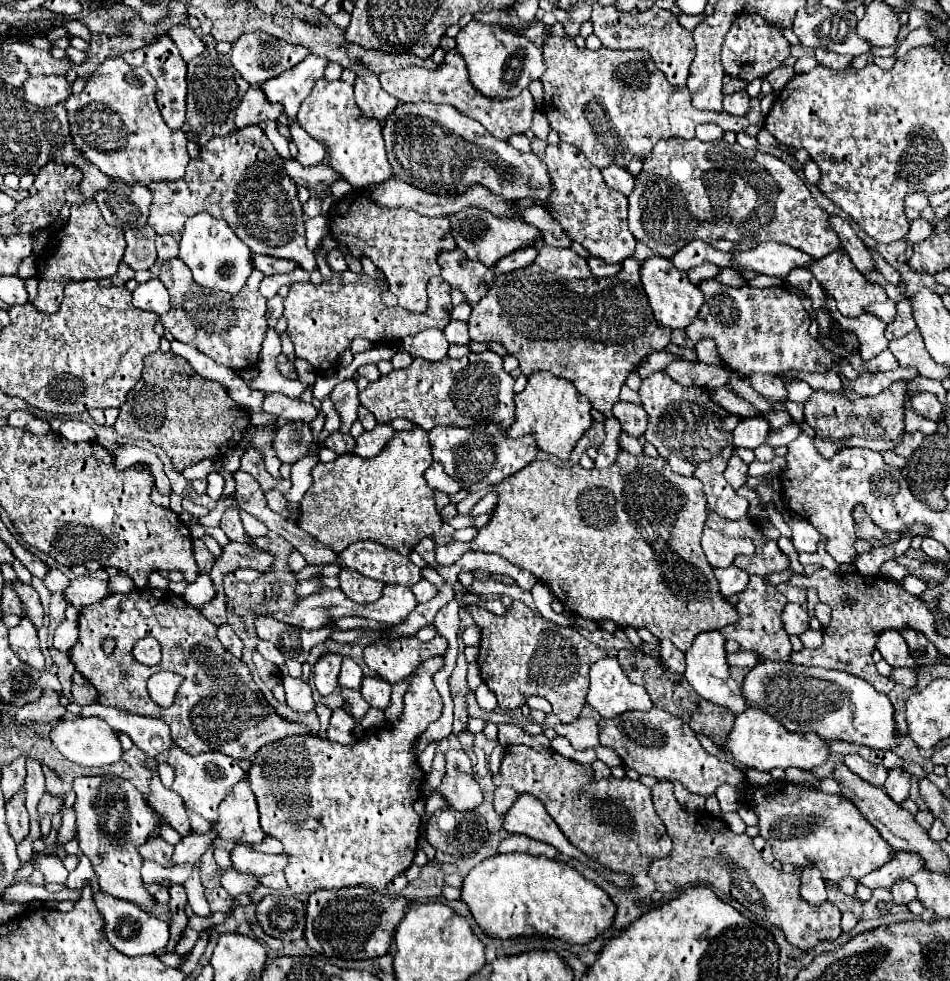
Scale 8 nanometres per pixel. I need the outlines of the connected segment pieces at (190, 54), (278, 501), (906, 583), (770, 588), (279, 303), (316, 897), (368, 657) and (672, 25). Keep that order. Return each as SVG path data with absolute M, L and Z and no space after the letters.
M173 25L173 27L169 27L167 35L173 39L173 43L177 45L179 53L185 61L191 61L195 55L201 55L205 49L203 41L195 35L195 31L189 25Z
M267 491L265 497L267 497L267 503L269 503L271 511L279 513L283 519L289 517L289 511L287 511L287 499L285 499L279 491Z
M907 575L903 578L901 584L907 589L907 591L911 591L911 593L917 595L917 597L923 595L923 593L927 591L927 583L912 575Z
M753 575L749 579L749 585L743 593L739 593L739 603L737 603L737 611L741 615L739 623L729 625L723 629L723 635L727 639L733 639L741 645L743 651L757 651L761 655L761 659L771 659L771 661L789 661L791 655L791 643L789 643L789 635L783 629L781 623L781 609L787 603L785 595L777 591L775 585L767 583L763 575Z
M275 295L273 299L269 299L267 301L267 307L269 307L269 311L267 311L267 321L269 321L269 325L273 327L275 323L277 323L277 319L283 315L283 303L285 303L285 299L281 297L281 295Z
M371 887L315 891L307 901L307 945L317 953L339 959L375 959L387 955L407 907L409 899L385 897L371 891Z
M399 637L387 641L373 641L365 647L365 663L389 683L405 679L423 661L443 657L447 653L447 639L435 637L429 643L417 637Z
M595 3L591 13L593 33L601 39L603 47L609 49L645 49L651 53L655 65L667 75L667 79L673 85L685 85L689 65L695 57L695 43L691 37L691 31L687 31L677 17L667 11L653 5L647 11L621 11L615 5L599 5Z

